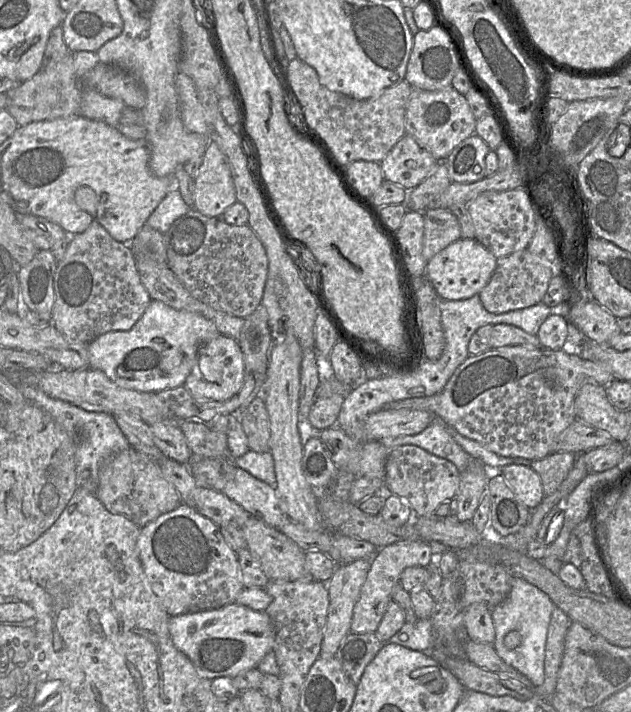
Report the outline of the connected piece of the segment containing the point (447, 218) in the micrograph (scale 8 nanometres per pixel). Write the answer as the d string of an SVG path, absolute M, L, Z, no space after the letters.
M428 208L424 213L424 234L422 254L428 262L449 244L460 239L460 225L457 217L444 208Z

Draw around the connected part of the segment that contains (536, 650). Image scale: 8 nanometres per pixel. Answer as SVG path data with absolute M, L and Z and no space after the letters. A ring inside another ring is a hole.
M512 578L508 597L491 610L495 629L495 641L492 644L494 650L506 664L526 676L535 688L542 686L545 680L545 646L554 607L550 597L541 589L522 578ZM511 631L517 631L521 635L521 643L515 649L508 649L504 643L505 636Z

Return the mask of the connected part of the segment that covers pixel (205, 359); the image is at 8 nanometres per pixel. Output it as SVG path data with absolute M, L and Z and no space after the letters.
M220 334L199 348L193 367L183 385L195 398L224 401L237 395L244 378L244 358L238 341L230 336Z

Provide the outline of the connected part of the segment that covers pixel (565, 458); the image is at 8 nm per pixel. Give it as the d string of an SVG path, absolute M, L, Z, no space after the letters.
M552 452L544 458L531 461L530 467L539 475L544 496L554 493L571 470L576 455L570 452Z

